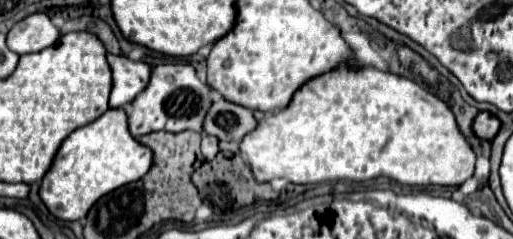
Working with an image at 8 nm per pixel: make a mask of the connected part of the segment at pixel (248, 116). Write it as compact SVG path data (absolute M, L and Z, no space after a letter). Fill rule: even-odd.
M214 96L212 108L208 108L208 118L204 118L204 134L212 134L218 140L240 142L252 128L256 128L256 118L252 110Z

